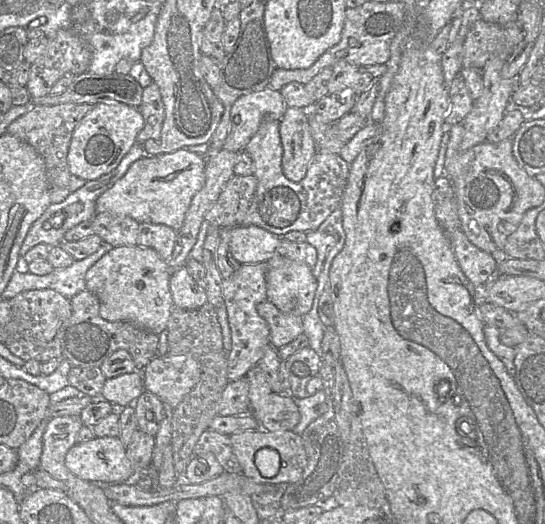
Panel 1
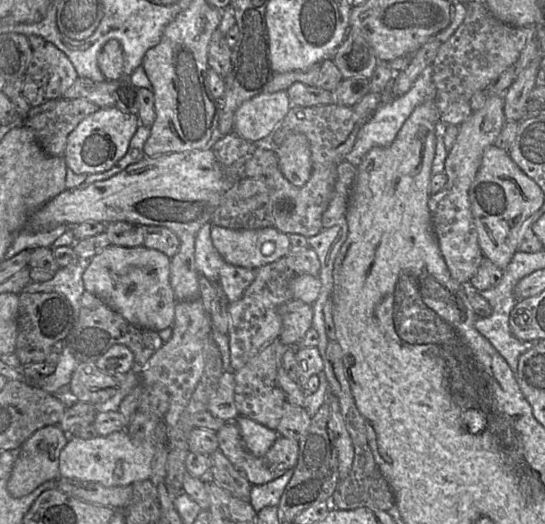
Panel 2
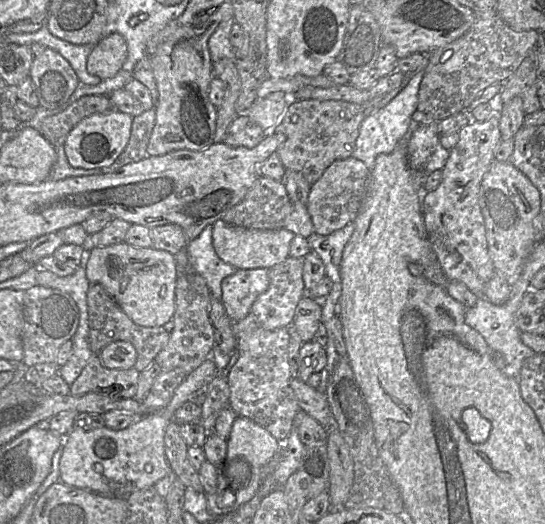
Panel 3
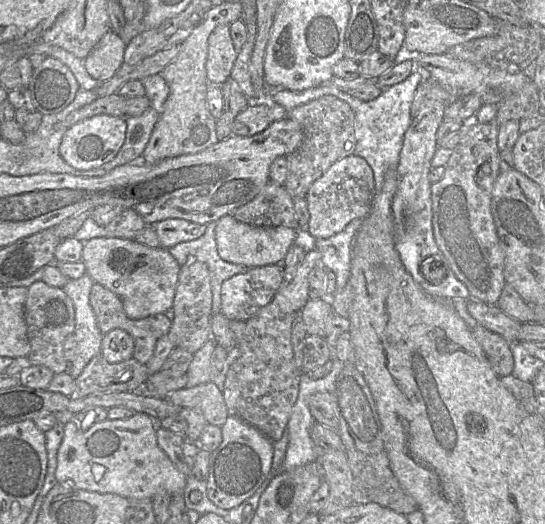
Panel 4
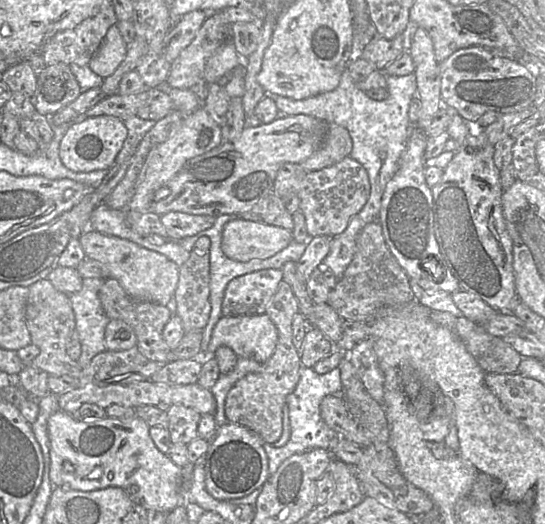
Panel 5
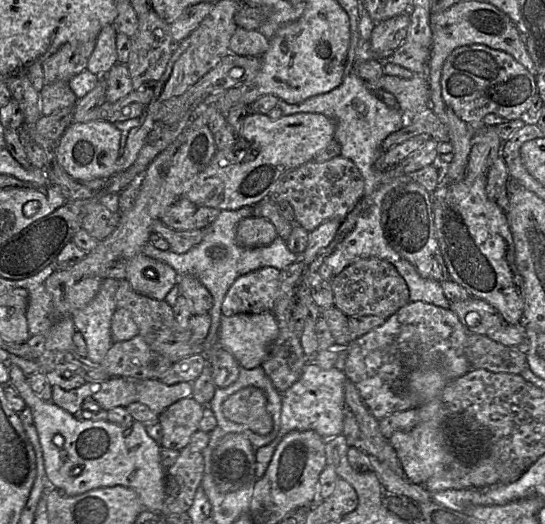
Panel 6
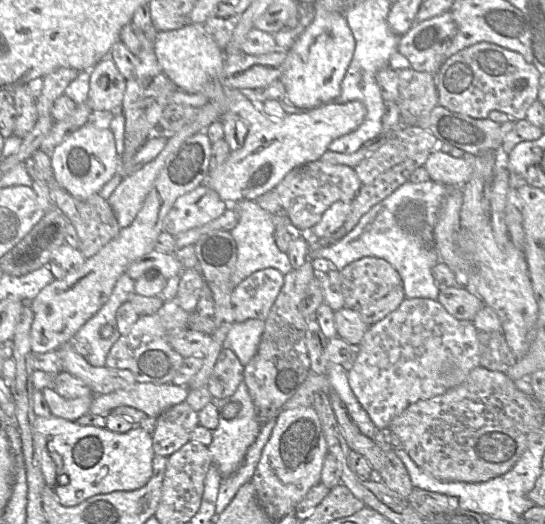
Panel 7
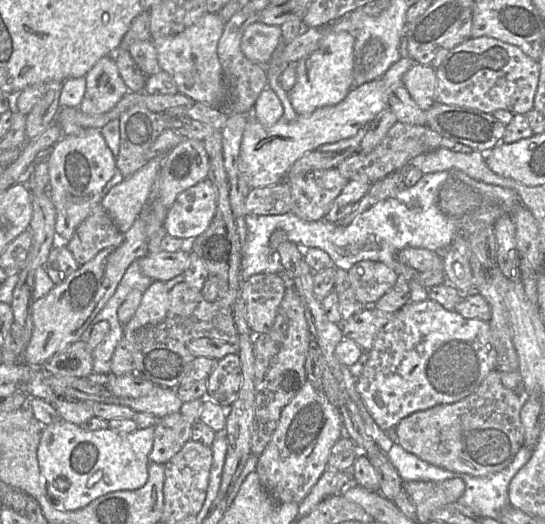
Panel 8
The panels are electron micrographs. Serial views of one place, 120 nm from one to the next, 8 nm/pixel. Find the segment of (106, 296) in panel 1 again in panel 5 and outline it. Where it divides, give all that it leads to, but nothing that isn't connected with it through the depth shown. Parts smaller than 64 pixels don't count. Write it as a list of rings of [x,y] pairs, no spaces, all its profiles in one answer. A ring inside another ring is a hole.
[[[90,228],[81,234],[79,241],[86,257],[104,264],[108,277],[116,279],[130,297],[167,306],[174,296],[179,267],[166,256],[127,239],[106,235]]]

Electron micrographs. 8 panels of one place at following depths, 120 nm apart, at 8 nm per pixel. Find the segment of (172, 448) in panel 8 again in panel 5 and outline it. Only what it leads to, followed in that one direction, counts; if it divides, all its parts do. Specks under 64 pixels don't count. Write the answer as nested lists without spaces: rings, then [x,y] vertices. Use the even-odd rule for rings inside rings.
[[[171,405],[166,410],[167,430],[173,444],[189,444],[198,437],[198,423],[201,415],[194,409],[183,405]]]

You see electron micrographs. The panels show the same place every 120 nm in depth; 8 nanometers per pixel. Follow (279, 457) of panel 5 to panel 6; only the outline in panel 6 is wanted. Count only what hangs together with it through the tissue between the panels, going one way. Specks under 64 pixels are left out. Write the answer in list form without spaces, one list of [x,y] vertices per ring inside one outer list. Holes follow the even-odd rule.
[[[314,362],[305,365],[299,380],[282,394],[281,424],[277,436],[271,443],[256,451],[255,483],[265,474],[275,449],[287,433],[312,430],[325,440],[342,434],[347,410],[344,398],[346,380],[345,373],[336,368],[323,370]]]

